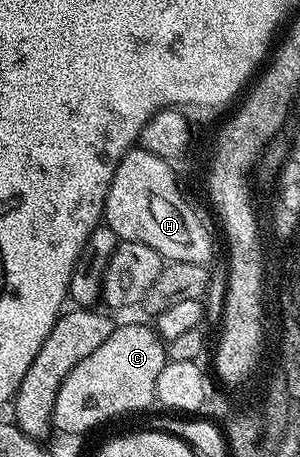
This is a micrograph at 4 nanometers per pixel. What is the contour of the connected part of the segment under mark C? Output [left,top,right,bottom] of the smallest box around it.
[53,324,166,434]

